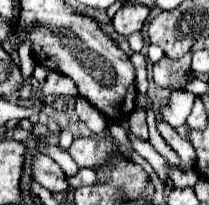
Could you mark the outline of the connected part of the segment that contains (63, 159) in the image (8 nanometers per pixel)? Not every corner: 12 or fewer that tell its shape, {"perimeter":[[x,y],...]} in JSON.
{"perimeter":[[41,144],[41,152],[51,156],[67,176],[77,174],[73,158],[59,146]]}

